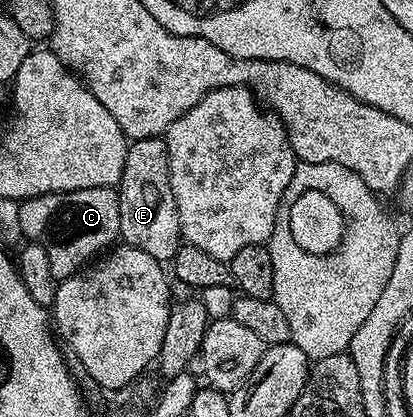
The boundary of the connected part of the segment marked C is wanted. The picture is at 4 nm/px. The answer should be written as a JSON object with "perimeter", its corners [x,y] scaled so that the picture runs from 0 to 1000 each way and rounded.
{"perimeter":[[[271,446],[99,465],[61,477],[44,506],[56,573],[107,595],[116,609],[116,635],[126,640],[126,662],[143,671],[186,657],[220,624],[264,602],[291,571],[291,480],[283,453]]]}

